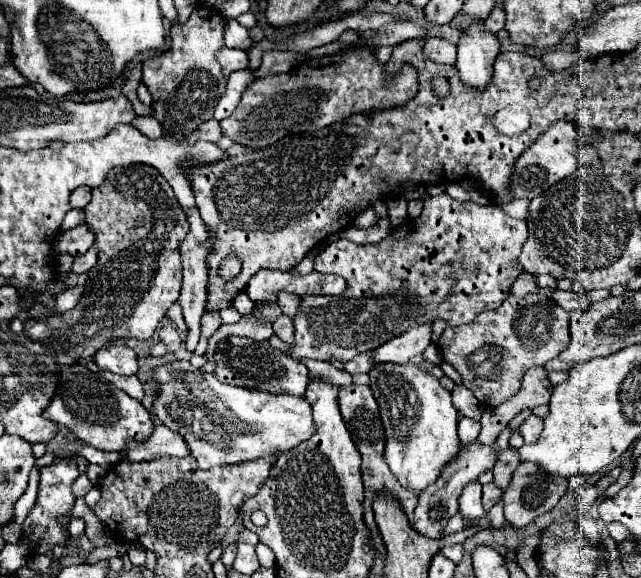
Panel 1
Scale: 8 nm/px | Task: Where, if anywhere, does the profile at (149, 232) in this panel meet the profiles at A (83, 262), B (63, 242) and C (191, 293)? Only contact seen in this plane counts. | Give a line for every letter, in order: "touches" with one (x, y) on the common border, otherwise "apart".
A: touches (96, 258)
B: touches (92, 233)
C: touches (179, 255)

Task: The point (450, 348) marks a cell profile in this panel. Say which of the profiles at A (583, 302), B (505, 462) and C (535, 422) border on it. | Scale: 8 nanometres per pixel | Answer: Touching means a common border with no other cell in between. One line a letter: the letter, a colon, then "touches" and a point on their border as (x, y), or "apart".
A: touches (560, 305)
B: apart
C: apart

